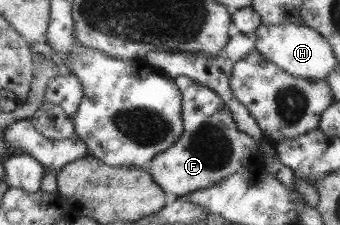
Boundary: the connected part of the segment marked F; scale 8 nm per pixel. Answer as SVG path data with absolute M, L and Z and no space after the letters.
M178 76L174 81L177 83L182 96L182 118L183 134L176 144L167 151L161 152L153 158L148 166L148 173L151 179L165 192L174 194L177 198L183 198L193 192L215 186L227 176L236 172L249 170L259 170L262 165L262 154L257 148L255 140L249 135L239 131L237 124L231 117L230 110L224 104L223 99L210 88L197 84L187 76Z

